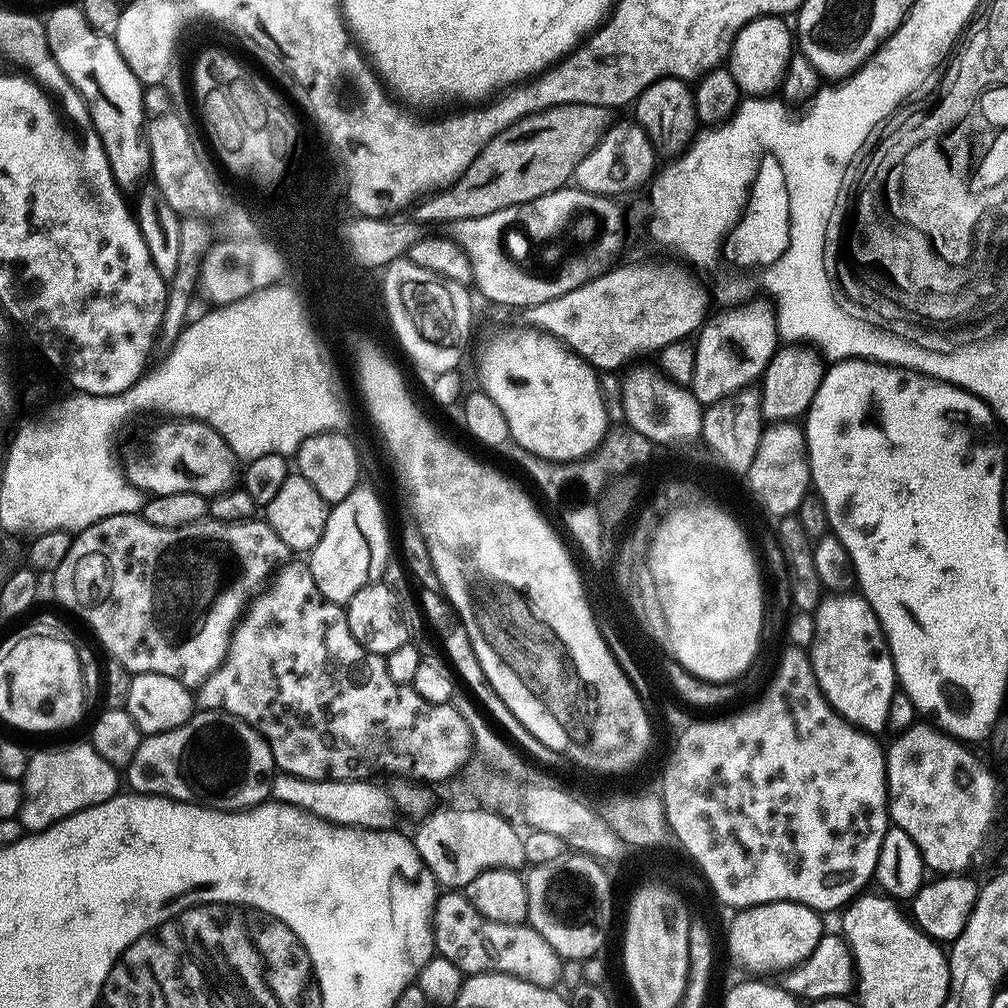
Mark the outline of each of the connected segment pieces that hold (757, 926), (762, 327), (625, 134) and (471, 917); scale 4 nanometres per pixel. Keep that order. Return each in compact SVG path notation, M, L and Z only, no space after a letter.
M779 900L773 904L756 904L752 908L737 911L728 928L728 948L748 968L753 968L753 973L770 972L774 968L784 968L800 964L810 953L816 949L820 937L825 935L826 928L822 921L821 913L814 908L807 908L804 904L797 904L794 900Z
M748 304L721 316L713 315L699 329L694 340L696 361L690 391L701 406L719 404L741 389L755 385L763 377L777 350L776 318L769 305L767 308L764 304Z
M631 119L624 120L621 124L613 123L604 132L603 139L596 148L578 162L574 177L575 187L592 192L598 197L614 198L618 192L624 192L635 184L640 184L649 179L657 171L657 149L652 139L645 134L644 129Z
M444 890L436 897L436 906L432 910L432 943L435 951L441 956L445 956L454 966L460 968L461 973L471 974L473 972L505 972L511 976L522 978L526 982L534 982L543 988L555 989L560 984L560 975L564 960L534 930L532 925L525 922L523 924L507 924L506 922L496 922L494 918L486 918L486 914L480 914L474 910L472 903L460 890Z

